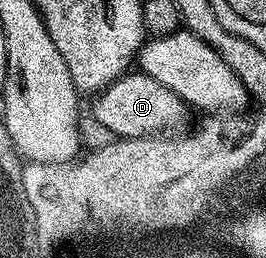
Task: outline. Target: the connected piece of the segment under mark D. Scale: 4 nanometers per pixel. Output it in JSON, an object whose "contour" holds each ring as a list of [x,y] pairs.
{"contour":[[[127,73],[93,96],[92,116],[106,125],[113,136],[140,138],[169,132],[169,127],[178,127],[186,119],[188,105],[172,89],[141,73]]]}

